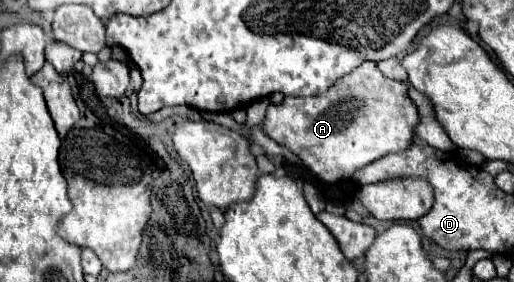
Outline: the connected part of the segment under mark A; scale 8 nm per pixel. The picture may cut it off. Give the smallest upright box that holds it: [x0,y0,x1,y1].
[263,62,419,178]

